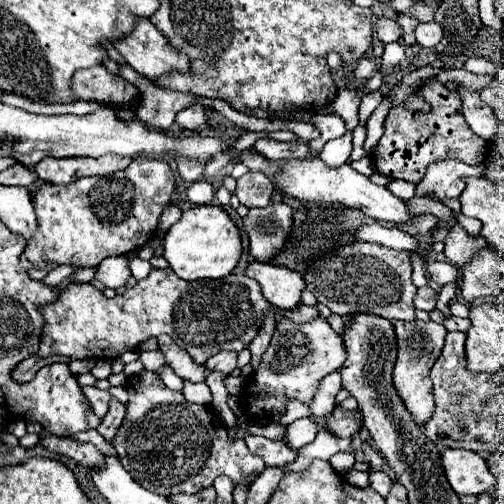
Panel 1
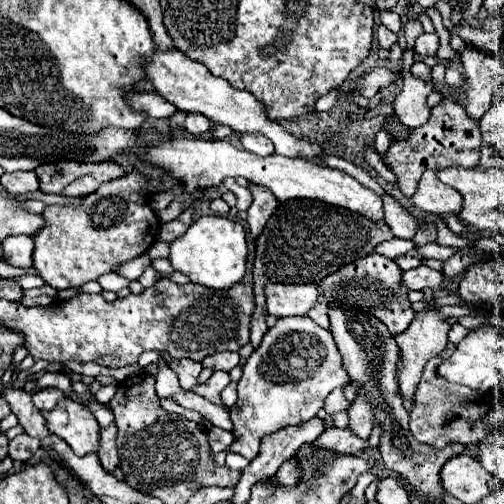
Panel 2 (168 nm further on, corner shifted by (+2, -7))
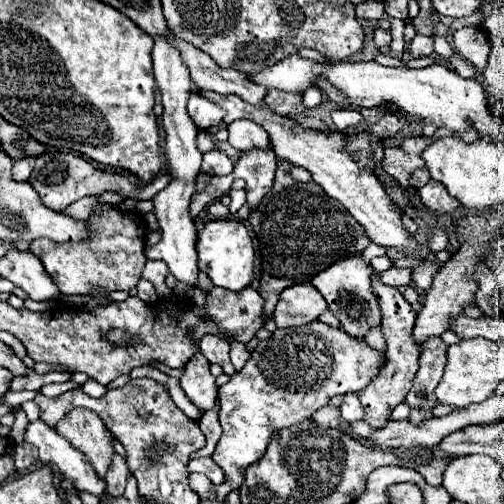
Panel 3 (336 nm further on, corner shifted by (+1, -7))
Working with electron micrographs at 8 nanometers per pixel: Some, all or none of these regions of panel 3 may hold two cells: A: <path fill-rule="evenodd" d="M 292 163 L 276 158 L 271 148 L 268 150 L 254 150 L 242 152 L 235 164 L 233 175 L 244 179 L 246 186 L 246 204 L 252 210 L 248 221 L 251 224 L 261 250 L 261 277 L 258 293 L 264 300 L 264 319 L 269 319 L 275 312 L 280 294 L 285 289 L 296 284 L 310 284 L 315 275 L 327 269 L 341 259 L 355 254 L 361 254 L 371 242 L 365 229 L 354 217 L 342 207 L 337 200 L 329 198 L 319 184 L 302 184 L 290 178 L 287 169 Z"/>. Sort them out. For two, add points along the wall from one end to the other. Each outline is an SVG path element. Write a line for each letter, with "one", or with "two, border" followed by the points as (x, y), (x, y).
A: two, border (279, 161), (272, 186), (259, 205), (252, 210)

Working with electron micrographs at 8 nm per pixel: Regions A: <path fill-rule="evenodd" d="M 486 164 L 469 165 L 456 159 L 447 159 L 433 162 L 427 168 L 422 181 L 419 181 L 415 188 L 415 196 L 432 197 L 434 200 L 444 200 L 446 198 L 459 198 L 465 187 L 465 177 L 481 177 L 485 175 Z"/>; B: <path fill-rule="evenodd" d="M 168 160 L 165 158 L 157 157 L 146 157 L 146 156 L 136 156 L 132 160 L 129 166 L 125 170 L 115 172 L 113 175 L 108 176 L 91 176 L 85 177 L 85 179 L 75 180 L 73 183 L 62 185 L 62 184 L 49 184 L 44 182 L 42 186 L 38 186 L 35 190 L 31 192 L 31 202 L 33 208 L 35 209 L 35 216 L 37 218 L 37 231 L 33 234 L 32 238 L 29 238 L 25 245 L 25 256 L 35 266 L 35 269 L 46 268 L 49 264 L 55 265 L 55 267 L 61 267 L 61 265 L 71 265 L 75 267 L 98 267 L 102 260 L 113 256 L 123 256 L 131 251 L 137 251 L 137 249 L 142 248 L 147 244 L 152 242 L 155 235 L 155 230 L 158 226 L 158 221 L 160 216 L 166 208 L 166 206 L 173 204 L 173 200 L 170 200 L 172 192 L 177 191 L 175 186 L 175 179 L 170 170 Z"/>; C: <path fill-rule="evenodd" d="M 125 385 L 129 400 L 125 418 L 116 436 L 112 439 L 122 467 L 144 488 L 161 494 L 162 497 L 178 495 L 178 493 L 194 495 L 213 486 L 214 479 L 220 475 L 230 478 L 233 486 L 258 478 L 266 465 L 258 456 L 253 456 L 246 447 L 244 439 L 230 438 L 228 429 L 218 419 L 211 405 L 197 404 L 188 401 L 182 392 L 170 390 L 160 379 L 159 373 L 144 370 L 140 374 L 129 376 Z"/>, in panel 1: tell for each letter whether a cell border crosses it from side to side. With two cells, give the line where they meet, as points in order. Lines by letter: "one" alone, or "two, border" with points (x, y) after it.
A: one
B: one
C: one

